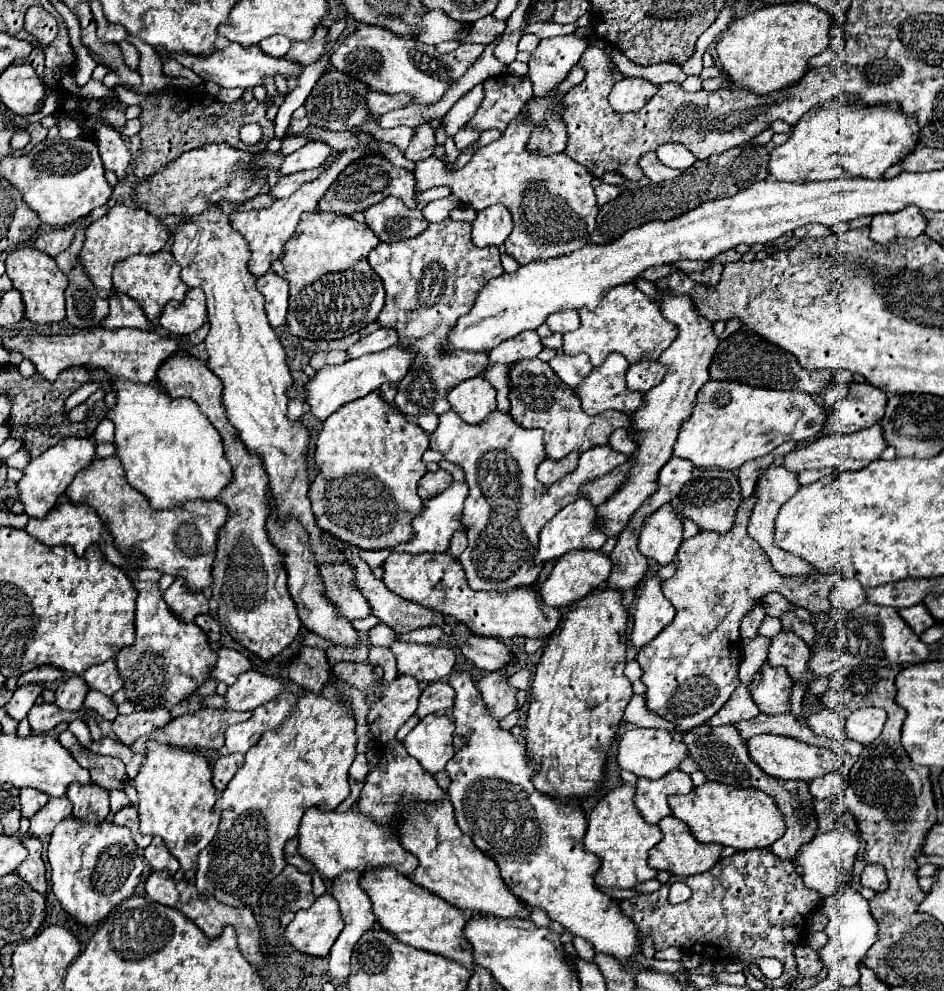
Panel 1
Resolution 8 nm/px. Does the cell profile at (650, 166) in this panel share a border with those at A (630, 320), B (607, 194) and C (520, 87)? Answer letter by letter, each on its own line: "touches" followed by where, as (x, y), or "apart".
A: apart
B: apart
C: apart

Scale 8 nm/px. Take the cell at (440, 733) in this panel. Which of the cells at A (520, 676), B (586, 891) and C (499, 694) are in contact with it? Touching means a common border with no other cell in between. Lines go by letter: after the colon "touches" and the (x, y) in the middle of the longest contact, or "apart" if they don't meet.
A: apart
B: touches (453, 721)
C: apart

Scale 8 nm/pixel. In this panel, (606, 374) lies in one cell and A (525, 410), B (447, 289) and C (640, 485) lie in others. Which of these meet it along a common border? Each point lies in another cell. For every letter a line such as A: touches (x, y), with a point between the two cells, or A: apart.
A: touches (589, 414)
B: apart
C: touches (640, 405)

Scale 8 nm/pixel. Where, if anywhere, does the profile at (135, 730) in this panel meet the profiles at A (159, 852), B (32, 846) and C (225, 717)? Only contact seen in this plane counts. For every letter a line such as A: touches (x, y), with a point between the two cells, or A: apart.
A: apart
B: apart
C: touches (150, 731)

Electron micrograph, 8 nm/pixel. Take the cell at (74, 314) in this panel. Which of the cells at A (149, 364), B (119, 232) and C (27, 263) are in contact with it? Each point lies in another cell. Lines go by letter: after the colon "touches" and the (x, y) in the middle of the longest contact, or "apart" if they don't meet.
A: touches (88, 329)
B: touches (90, 279)
C: touches (64, 296)

